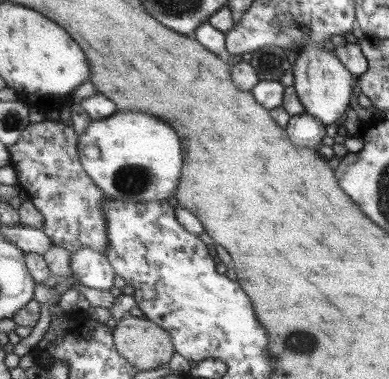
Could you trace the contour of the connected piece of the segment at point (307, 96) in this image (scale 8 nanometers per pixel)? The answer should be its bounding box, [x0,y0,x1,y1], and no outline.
[292,46,355,127]

